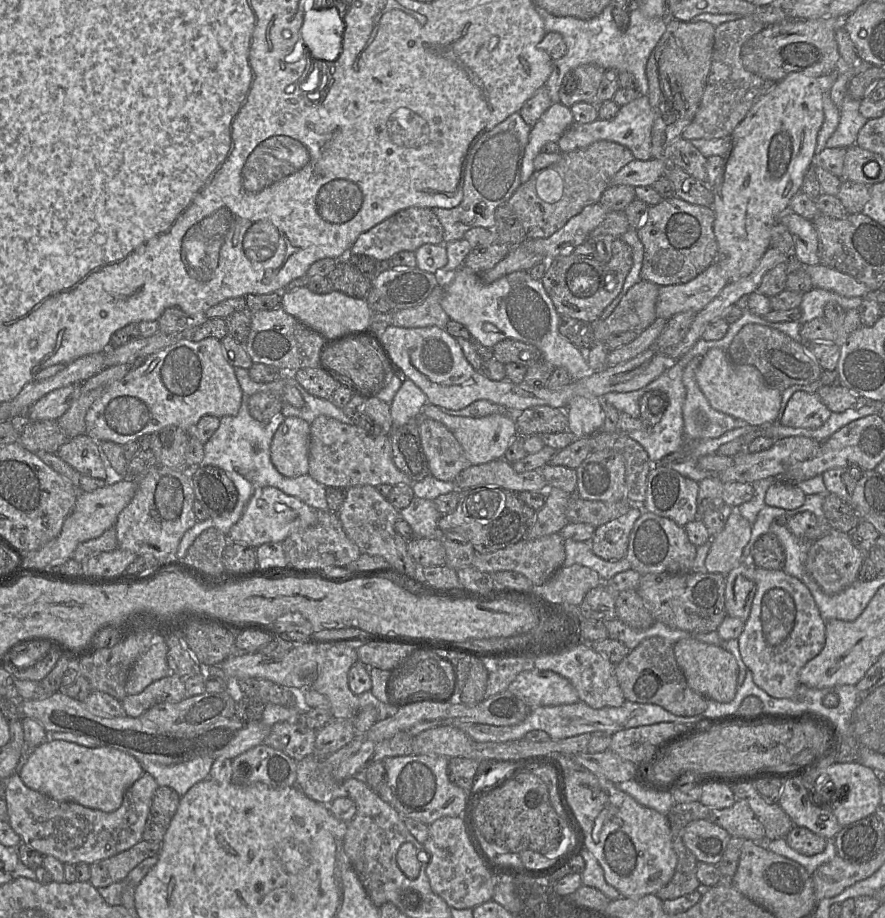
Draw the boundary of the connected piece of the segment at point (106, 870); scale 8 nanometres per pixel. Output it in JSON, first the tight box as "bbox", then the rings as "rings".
{"bbox":[89,840,161,888],"rings":[[[141,840],[131,848],[89,865],[89,882],[95,888],[123,881],[144,859],[159,854],[161,842]]]}

